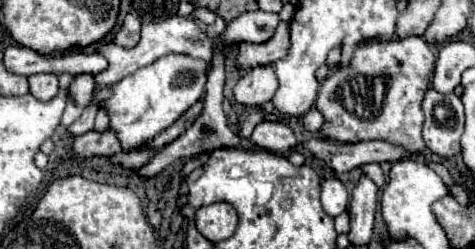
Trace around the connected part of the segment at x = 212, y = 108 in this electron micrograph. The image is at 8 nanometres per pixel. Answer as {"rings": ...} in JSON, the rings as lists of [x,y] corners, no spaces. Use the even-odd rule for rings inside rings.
{"rings":[[[217,49],[213,53],[213,59],[211,59],[213,67],[207,75],[207,93],[205,93],[205,107],[203,107],[203,113],[199,115],[199,119],[191,125],[191,129],[187,129],[179,139],[175,139],[173,143],[169,143],[167,147],[161,149],[161,153],[157,157],[151,159],[149,165],[145,165],[143,169],[135,171],[137,175],[141,177],[153,177],[157,173],[161,173],[165,167],[169,167],[173,161],[181,159],[181,157],[193,157],[193,155],[201,155],[201,153],[211,153],[211,151],[217,151],[217,149],[223,149],[223,147],[239,147],[239,149],[253,149],[255,145],[251,143],[251,139],[247,137],[241,137],[237,133],[233,133],[227,123],[225,123],[225,111],[221,107],[221,101],[223,101],[223,85],[225,85],[225,55]]]}

